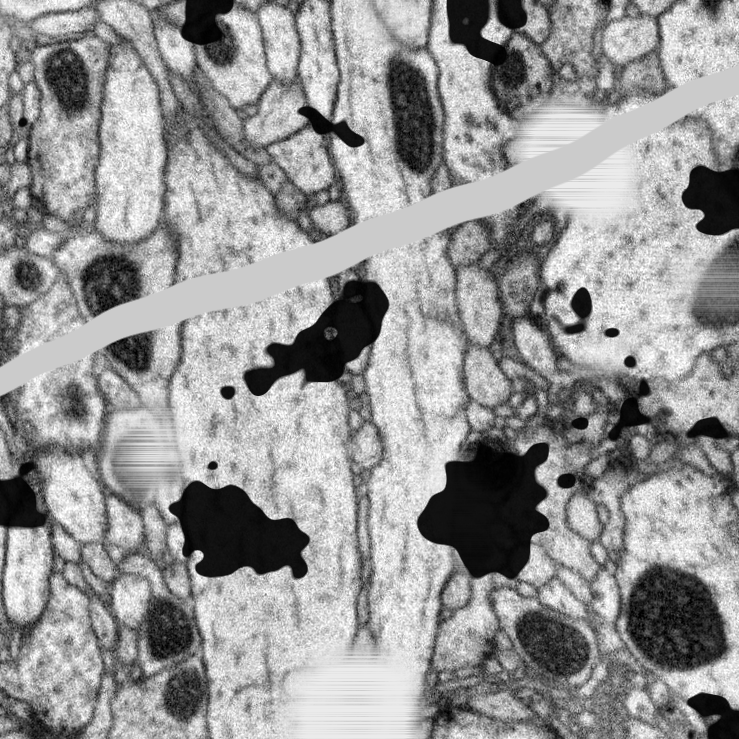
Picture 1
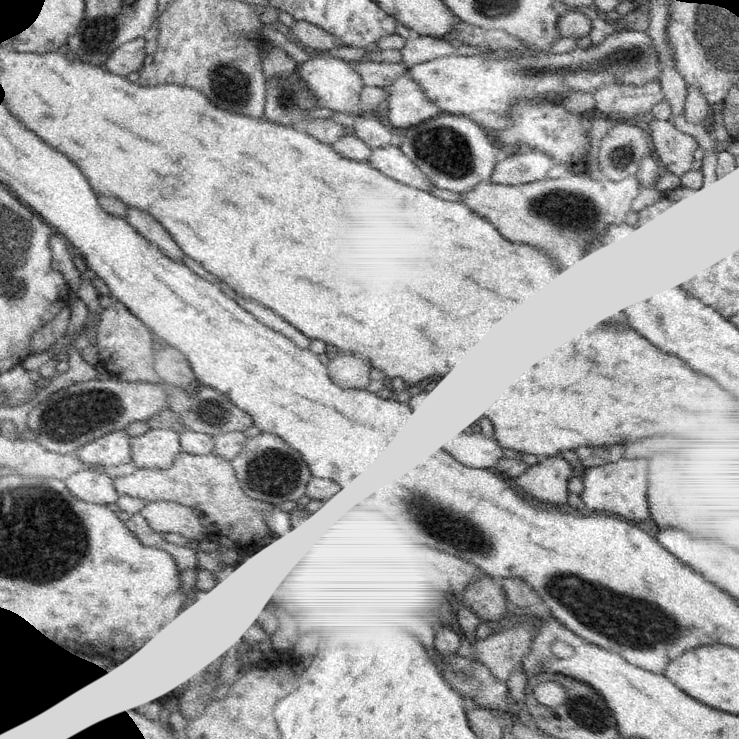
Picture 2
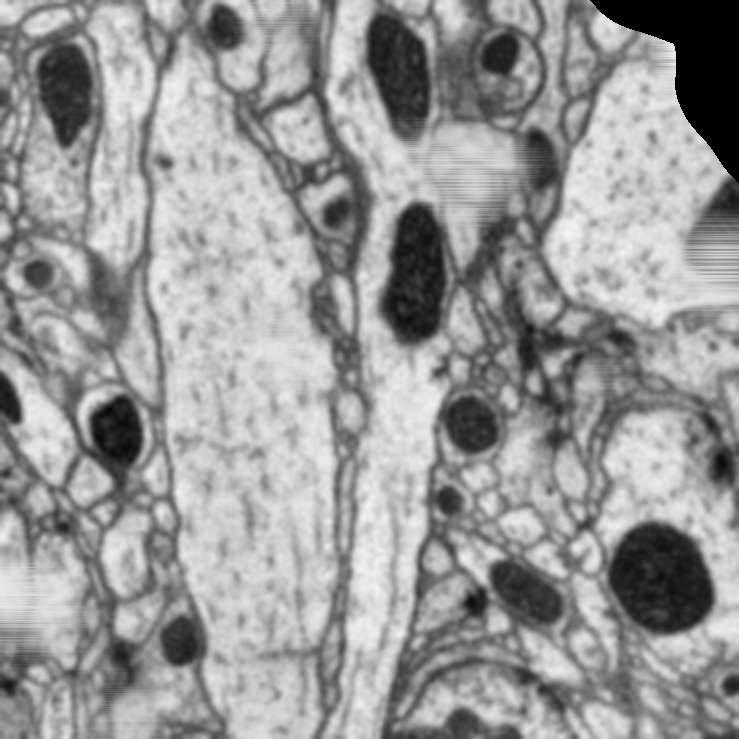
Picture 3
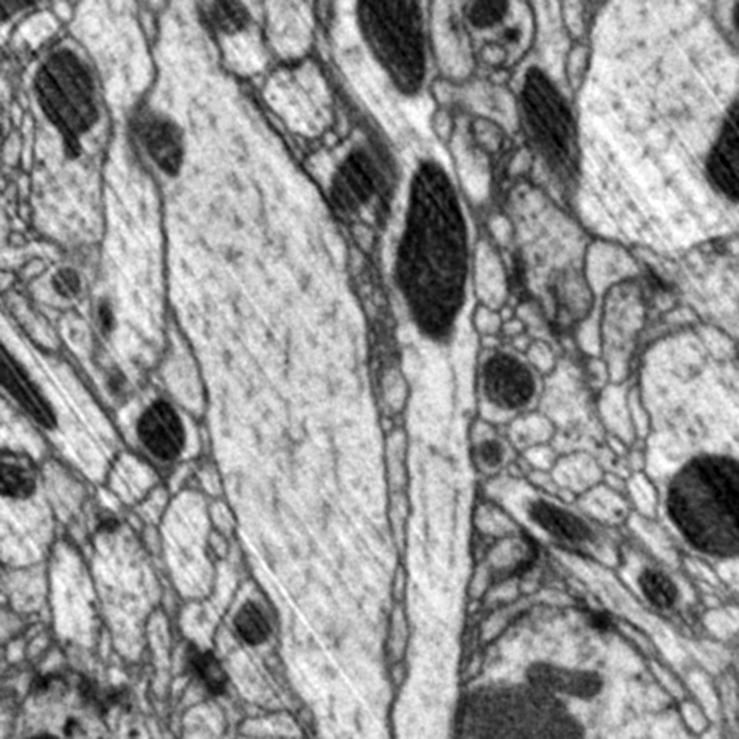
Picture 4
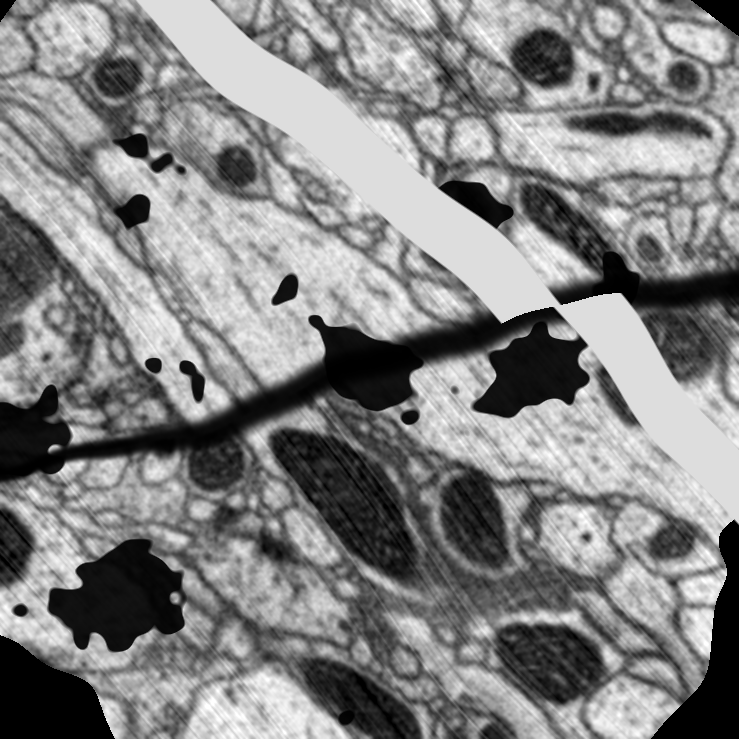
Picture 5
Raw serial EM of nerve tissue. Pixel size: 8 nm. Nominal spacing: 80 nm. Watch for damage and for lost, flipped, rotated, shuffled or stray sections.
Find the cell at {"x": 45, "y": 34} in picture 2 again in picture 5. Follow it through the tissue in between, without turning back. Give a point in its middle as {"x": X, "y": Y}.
{"x": 67, "y": 36}

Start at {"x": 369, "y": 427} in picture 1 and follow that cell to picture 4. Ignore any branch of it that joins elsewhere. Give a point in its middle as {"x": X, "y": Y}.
{"x": 394, "y": 387}

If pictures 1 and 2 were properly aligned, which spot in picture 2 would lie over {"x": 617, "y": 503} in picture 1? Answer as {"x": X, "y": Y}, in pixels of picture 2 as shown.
{"x": 166, "y": 550}

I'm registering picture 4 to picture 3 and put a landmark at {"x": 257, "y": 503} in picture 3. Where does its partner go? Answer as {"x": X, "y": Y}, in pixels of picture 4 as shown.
{"x": 307, "y": 481}

